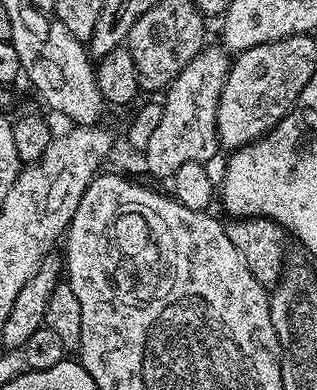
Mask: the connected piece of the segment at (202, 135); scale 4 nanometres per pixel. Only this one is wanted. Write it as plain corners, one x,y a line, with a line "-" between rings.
206,44
182,64
177,76
169,82
163,93
163,119
151,134
143,151
145,165
157,177
172,178
183,163
209,160
219,150
217,139
217,112
219,95
229,74
231,57
220,44

